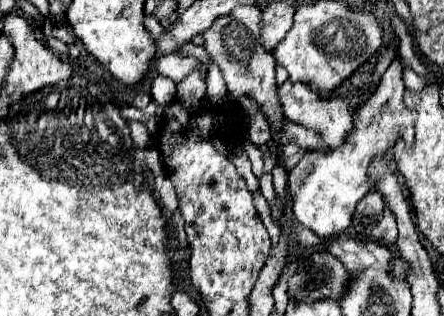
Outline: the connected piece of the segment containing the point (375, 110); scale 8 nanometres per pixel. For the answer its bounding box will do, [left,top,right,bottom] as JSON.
[289,58,413,240]

